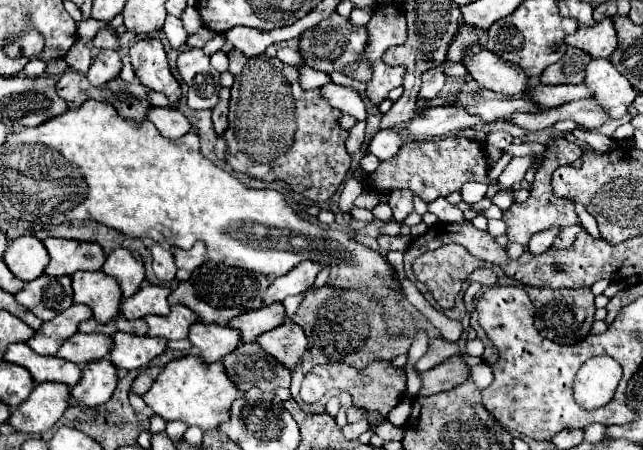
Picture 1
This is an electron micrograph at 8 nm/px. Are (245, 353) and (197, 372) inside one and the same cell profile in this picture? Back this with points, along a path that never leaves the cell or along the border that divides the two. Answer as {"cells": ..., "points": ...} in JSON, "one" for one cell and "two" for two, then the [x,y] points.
{"cells":"two","points":[[221,361],[221,363],[224,365],[225,371],[227,372],[228,378],[234,383],[234,386],[236,386],[238,390],[241,390],[244,393]]}

